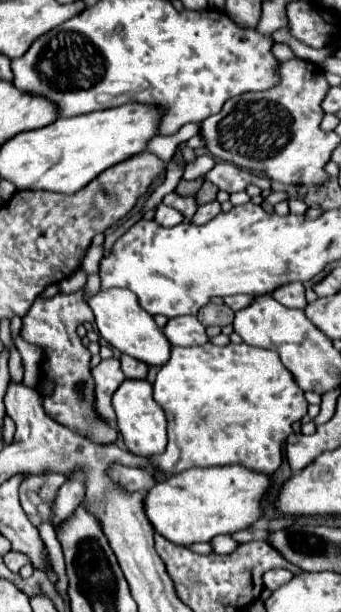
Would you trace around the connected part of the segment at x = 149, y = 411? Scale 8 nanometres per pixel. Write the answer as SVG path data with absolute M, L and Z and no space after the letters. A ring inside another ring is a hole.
M125 379L123 385L113 395L113 409L117 413L117 427L121 431L121 437L127 445L127 449L133 455L153 457L161 455L167 447L167 419L163 409L153 399L153 389L145 379Z

